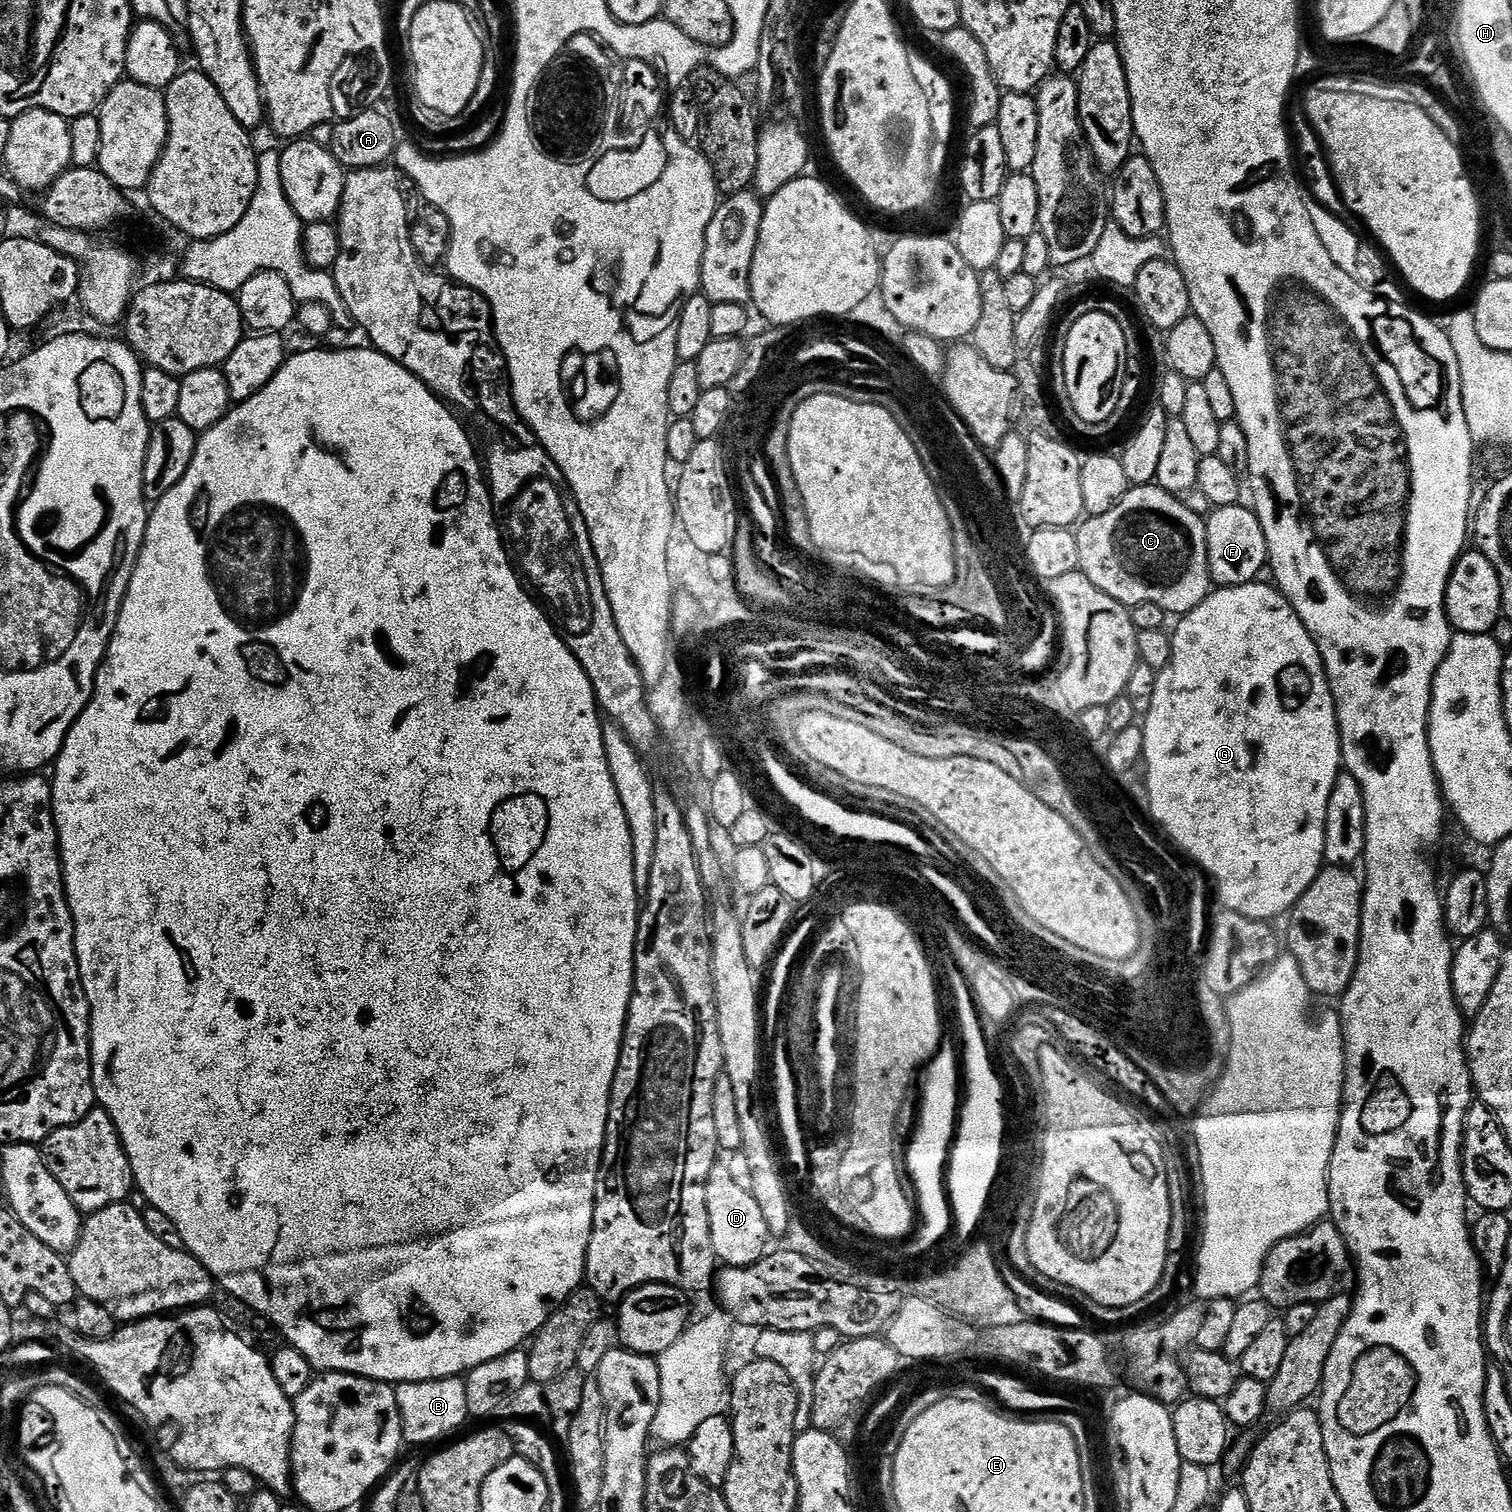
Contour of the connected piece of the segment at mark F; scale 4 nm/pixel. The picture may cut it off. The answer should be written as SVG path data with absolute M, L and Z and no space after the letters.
M1238 503L1225 508L1213 508L1206 517L1208 569L1213 585L1221 588L1253 583L1258 570L1262 570L1269 563L1266 534L1262 530L1260 519L1251 507L1244 507L1243 503Z

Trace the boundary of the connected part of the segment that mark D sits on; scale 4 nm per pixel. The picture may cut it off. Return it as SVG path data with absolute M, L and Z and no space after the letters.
M718 1162L710 1170L710 1178L706 1182L706 1210L710 1214L712 1249L721 1265L729 1268L749 1268L768 1255L770 1233L766 1226L766 1217L762 1215L762 1210L758 1206L758 1198L754 1198L752 1191L741 1188L740 1184L736 1183L733 1175L730 1174L727 1163Z

